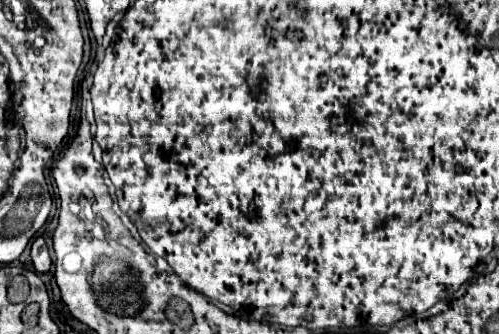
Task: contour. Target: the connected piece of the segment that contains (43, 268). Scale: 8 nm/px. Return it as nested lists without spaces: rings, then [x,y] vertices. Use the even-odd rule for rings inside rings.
[[[37,236],[33,246],[31,246],[31,258],[35,264],[37,272],[49,272],[51,268],[51,256],[49,256],[49,248],[43,236]]]

